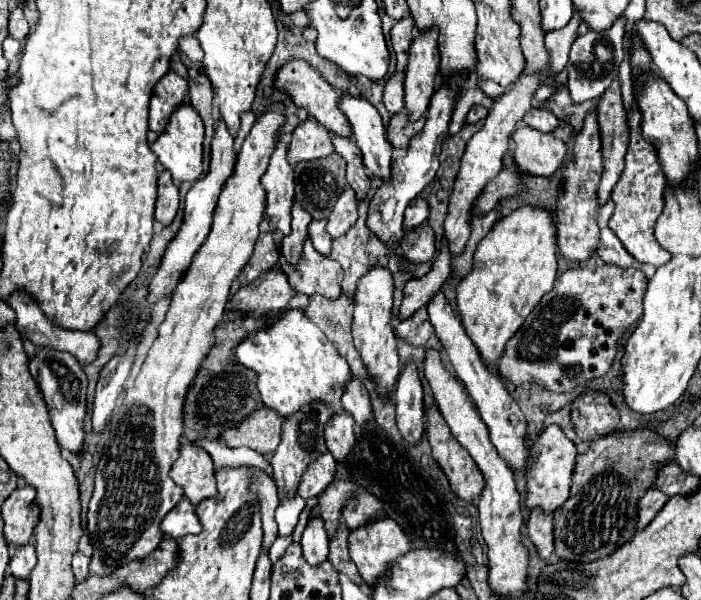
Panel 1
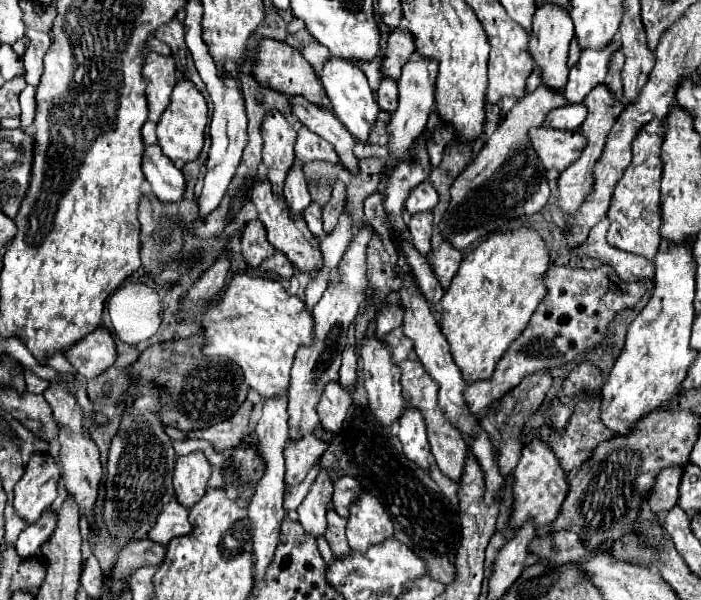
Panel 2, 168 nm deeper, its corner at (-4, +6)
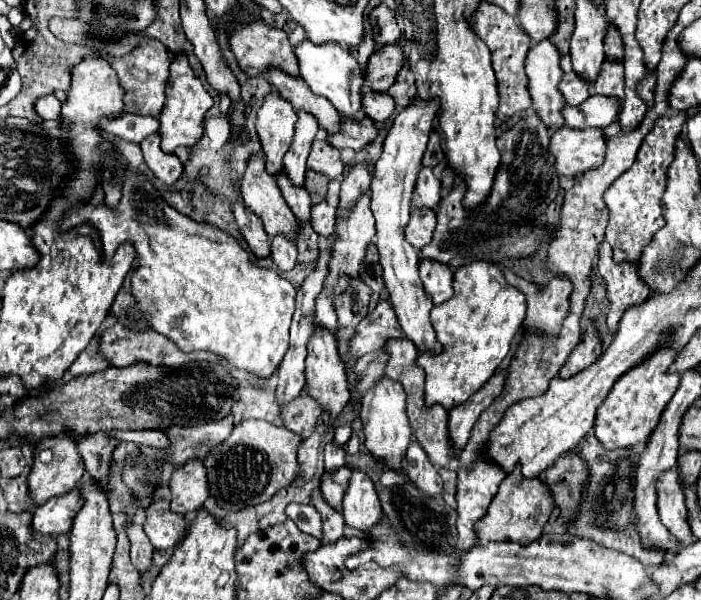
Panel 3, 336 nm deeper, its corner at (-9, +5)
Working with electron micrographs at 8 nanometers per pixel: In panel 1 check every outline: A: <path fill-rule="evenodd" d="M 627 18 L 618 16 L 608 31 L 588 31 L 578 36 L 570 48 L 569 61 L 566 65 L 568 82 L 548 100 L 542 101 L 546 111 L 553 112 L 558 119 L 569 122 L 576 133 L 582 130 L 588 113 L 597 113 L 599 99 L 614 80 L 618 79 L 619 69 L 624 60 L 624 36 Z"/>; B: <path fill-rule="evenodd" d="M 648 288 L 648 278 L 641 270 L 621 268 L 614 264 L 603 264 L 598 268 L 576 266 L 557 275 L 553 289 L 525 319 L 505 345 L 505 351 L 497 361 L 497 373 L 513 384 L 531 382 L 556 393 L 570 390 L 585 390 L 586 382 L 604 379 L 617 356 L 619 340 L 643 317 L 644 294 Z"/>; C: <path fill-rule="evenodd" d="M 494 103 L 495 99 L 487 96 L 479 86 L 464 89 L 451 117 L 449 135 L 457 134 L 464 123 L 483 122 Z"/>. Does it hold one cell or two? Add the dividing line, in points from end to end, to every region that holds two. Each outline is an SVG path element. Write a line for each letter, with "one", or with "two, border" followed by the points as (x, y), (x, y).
A: two, border (566, 85), (569, 95), (575, 101), (598, 99)
B: one
C: two, border (488, 109), (483, 104), (475, 103), (466, 113), (465, 122)

